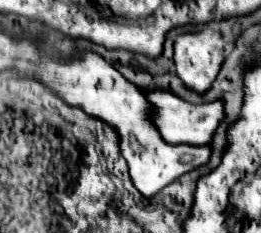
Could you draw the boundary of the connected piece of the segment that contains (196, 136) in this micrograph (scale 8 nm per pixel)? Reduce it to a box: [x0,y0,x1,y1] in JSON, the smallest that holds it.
[149,91,225,145]

